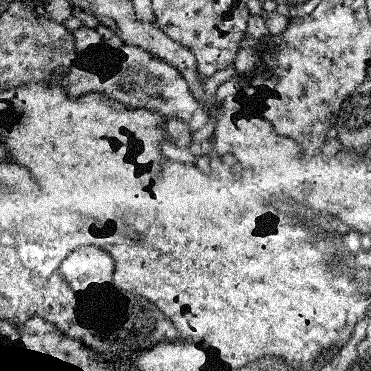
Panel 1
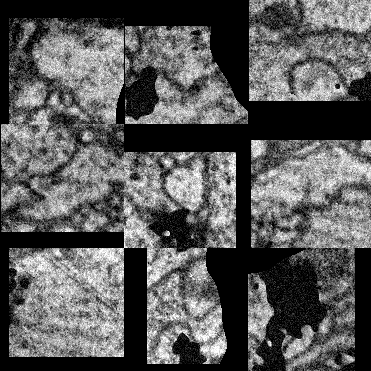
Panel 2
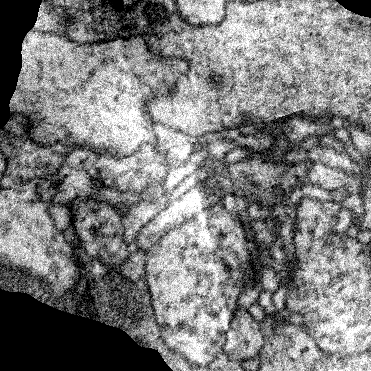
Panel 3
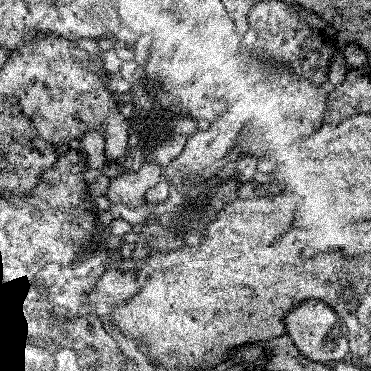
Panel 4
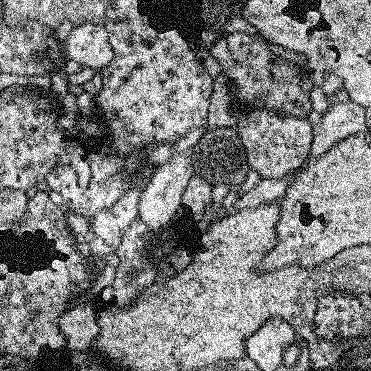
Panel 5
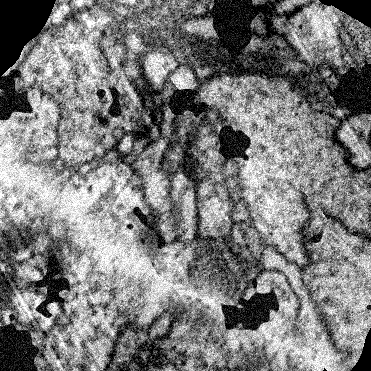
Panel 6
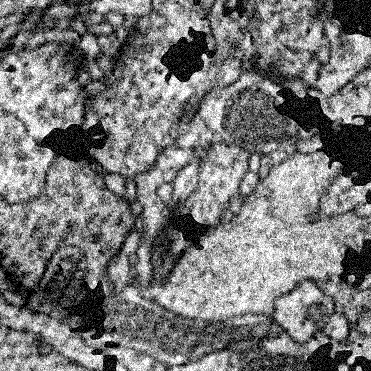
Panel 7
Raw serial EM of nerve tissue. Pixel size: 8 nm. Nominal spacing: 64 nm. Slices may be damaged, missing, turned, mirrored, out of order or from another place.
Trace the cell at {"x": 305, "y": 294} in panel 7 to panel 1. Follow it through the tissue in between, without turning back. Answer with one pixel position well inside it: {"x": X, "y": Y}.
{"x": 89, "y": 271}

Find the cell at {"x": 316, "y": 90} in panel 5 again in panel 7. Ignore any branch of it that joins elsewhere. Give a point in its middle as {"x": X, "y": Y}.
{"x": 331, "y": 28}

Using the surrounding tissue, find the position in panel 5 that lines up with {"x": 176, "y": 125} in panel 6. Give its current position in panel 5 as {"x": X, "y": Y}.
{"x": 126, "y": 275}

